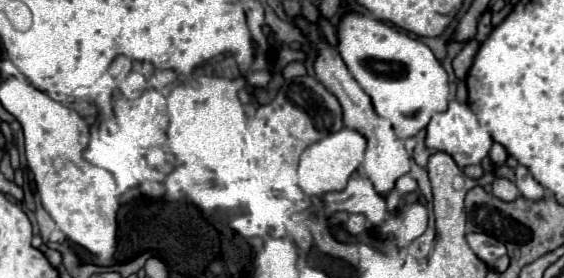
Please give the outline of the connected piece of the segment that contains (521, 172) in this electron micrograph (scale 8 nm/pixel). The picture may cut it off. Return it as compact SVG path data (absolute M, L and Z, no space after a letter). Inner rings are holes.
M517 166L515 168L515 184L517 184L517 188L519 188L519 192L525 196L525 198L529 198L529 200L539 200L539 198L543 198L543 194L545 194L545 188L529 174L529 170L525 168L525 166Z

